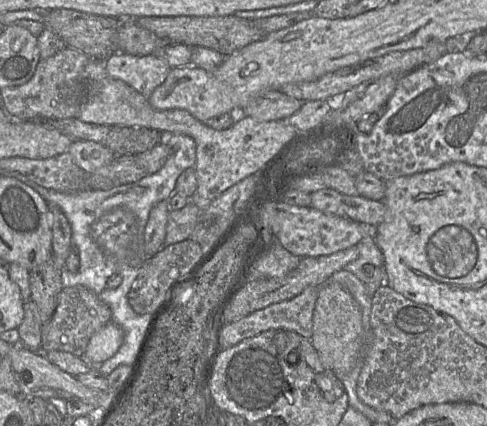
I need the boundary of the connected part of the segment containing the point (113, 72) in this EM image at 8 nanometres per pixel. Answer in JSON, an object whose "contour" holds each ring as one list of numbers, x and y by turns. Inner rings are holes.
{"contour":[[117,52,104,62,107,74,148,98,167,78,170,67,154,55,137,56]]}

